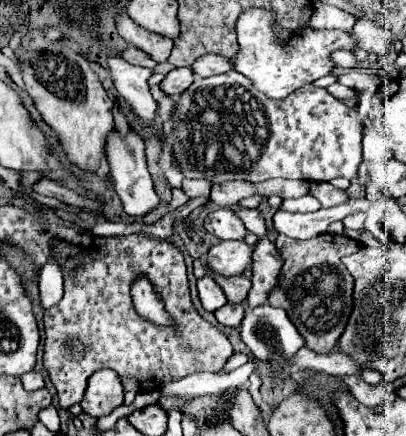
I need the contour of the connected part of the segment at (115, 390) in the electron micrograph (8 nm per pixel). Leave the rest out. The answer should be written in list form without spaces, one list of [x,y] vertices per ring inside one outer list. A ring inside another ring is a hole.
[[[111,370],[93,372],[93,376],[89,376],[87,390],[81,400],[83,412],[93,418],[101,418],[111,414],[121,404],[123,404],[123,386],[119,384],[119,376]]]

